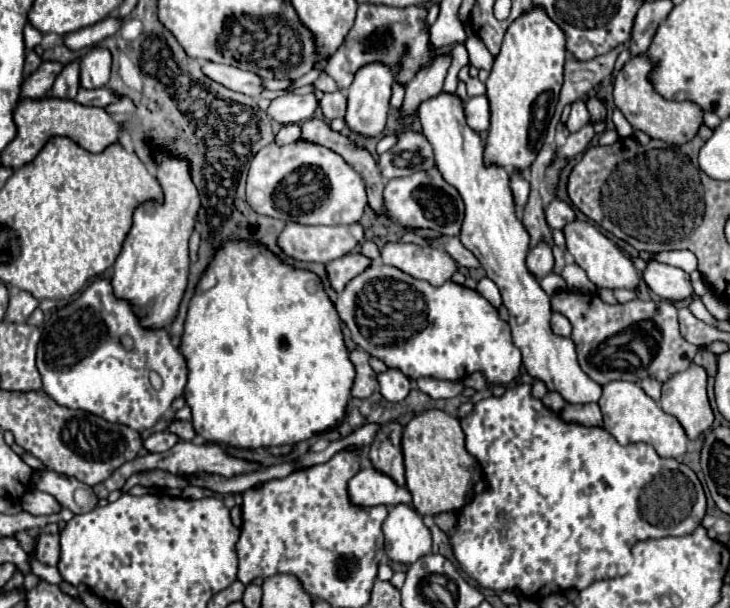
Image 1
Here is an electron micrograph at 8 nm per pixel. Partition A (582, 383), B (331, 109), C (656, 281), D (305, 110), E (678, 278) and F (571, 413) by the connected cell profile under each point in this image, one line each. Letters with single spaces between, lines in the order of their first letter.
A
B
C E
D
F

